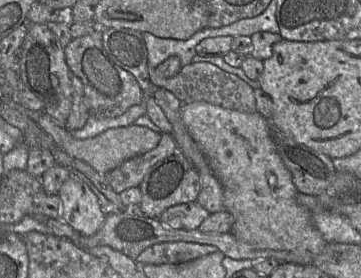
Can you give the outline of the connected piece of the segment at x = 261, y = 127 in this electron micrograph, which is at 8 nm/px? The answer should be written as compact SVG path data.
M206 101L184 103L180 110L186 129L222 185L224 210L234 218L231 234L259 249L320 255L329 243L314 226L311 211L297 202L292 175L269 135L271 121L258 111L248 113Z

